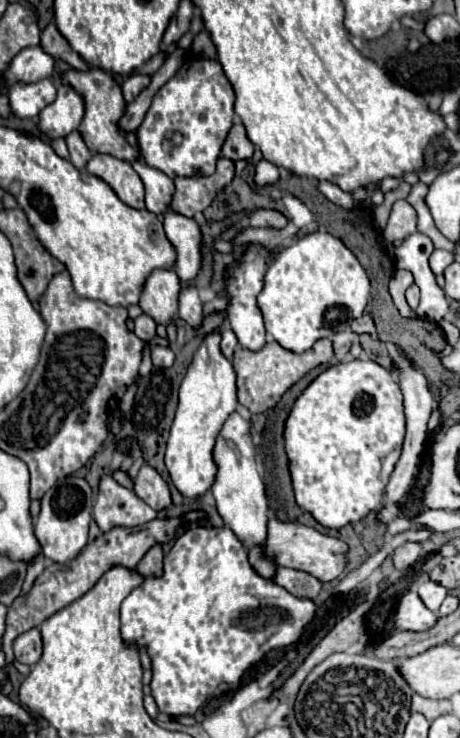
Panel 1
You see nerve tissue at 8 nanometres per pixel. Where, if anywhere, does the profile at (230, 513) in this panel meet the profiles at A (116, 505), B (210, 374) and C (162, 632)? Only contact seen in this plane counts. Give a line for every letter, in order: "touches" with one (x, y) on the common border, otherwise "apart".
A: apart
B: touches (213, 448)
C: touches (248, 553)

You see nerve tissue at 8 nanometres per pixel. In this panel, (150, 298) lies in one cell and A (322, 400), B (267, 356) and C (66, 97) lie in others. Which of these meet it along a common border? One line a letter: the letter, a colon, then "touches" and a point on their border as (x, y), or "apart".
A: apart
B: apart
C: apart

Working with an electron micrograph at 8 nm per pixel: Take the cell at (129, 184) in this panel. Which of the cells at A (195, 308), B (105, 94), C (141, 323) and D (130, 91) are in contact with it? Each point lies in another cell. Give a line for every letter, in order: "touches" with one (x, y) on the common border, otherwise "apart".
A: apart
B: touches (113, 156)
C: apart
D: apart

